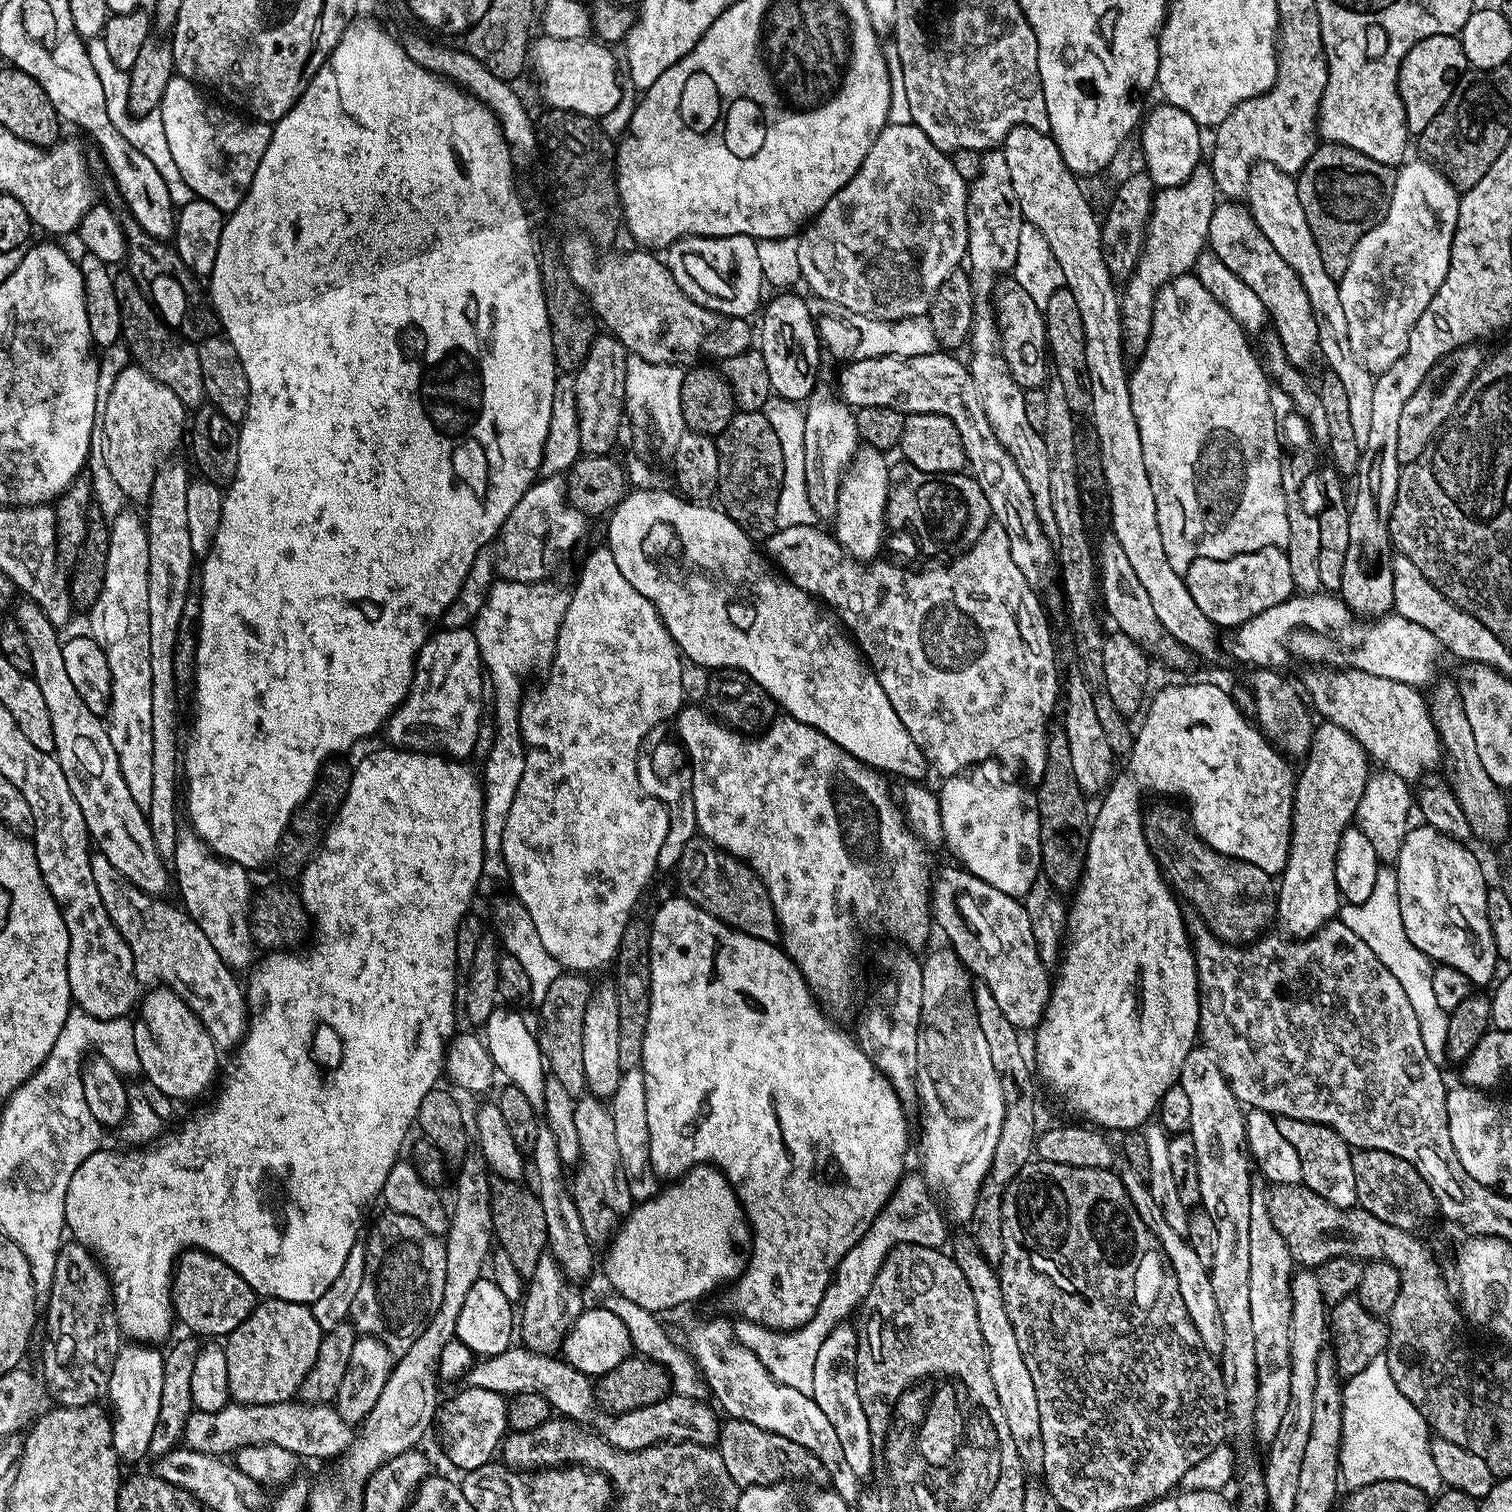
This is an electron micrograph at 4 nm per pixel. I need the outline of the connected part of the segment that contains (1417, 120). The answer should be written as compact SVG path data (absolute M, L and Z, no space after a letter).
M1431 36L1422 41L1422 50L1414 54L1406 78L1406 86L1400 86L1400 97L1406 110L1408 131L1418 134L1430 126L1430 122L1446 106L1456 83L1470 65L1456 36Z

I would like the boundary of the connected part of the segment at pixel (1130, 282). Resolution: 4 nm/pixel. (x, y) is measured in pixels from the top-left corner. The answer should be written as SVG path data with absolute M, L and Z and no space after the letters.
M1201 166L1177 188L1162 188L1152 199L1152 213L1148 219L1148 232L1144 235L1144 249L1140 261L1126 281L1128 297L1120 301L1120 318L1124 325L1124 340L1129 345L1143 346L1152 329L1152 307L1156 293L1174 278L1189 275L1195 269L1196 259L1206 251L1210 218L1218 203L1216 182L1212 169Z

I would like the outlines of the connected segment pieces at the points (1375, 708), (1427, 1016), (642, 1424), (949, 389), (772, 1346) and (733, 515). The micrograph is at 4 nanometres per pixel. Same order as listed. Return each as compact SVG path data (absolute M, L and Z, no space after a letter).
M1320 666L1317 672L1308 672L1304 676L1304 688L1303 691L1306 693L1307 699L1310 701L1311 707L1315 709L1317 713L1321 712L1323 719L1330 724L1337 724L1338 726L1342 726L1344 730L1354 737L1357 742L1362 745L1365 752L1368 753L1369 757L1373 761L1376 760L1377 765L1383 766L1387 771L1393 772L1394 774L1398 774L1403 780L1407 780L1409 782L1415 782L1416 779L1419 778L1423 772L1428 772L1432 767L1435 766L1439 760L1442 760L1442 749L1440 747L1440 735L1436 733L1436 727L1434 726L1434 722L1432 721L1432 709L1430 707L1429 701L1426 699L1425 693L1424 696L1419 687L1413 686L1411 684L1403 684L1402 682L1394 682L1390 678L1378 678L1374 674L1366 674L1365 672L1359 672L1358 670L1354 670L1353 668L1349 668L1347 670L1337 670L1332 666Z
M1377 867L1374 890L1370 890L1370 898L1357 904L1341 903L1338 919L1346 926L1350 926L1350 930L1354 930L1354 934L1358 934L1358 938L1362 938L1362 942L1366 942L1370 950L1374 950L1382 966L1386 966L1386 970L1390 970L1390 974L1398 978L1402 990L1406 990L1406 998L1410 998L1410 1006L1414 1006L1414 1014L1418 1018L1418 1030L1422 1034L1422 1046L1426 1046L1426 1054L1437 1066L1443 1065L1448 1050L1449 1012L1442 1010L1442 1006L1438 1006L1434 995L1433 961L1423 956L1418 946L1414 946L1414 942L1410 942L1406 934L1406 926L1402 926L1402 910L1398 906L1398 878L1395 867Z
M669 1394L662 1402L651 1403L650 1406L636 1407L634 1411L622 1412L612 1415L611 1413L599 1413L595 1429L597 1433L605 1438L610 1445L626 1451L638 1451L646 1449L650 1445L661 1443L680 1443L689 1440L694 1444L715 1445L719 1439L721 1429L720 1418L709 1407L709 1403L696 1401L692 1398L681 1397L678 1394Z
M946 350L902 357L880 356L856 358L849 361L838 378L839 397L849 407L862 408L882 406L901 412L938 413L950 417L959 432L964 457L973 476L986 494L994 519L1006 530L1010 538L1010 558L1014 558L1018 570L1037 590L1048 580L1048 571L1054 568L1054 544L1044 532L1036 516L1033 495L1026 484L1026 478L1019 473L1018 466L1005 447L998 441L990 426L989 418L979 401L974 378L967 365Z
M909 1171L901 1178L900 1185L892 1192L892 1197L888 1199L878 1218L874 1218L870 1230L866 1230L864 1237L842 1258L810 1322L795 1330L777 1330L740 1318L734 1324L734 1339L746 1346L746 1350L750 1350L750 1354L754 1354L754 1358L758 1358L762 1366L766 1366L768 1373L779 1384L811 1396L814 1390L814 1361L818 1359L822 1342L826 1342L830 1330L847 1321L851 1310L853 1313L861 1303L862 1297L870 1290L872 1280L893 1247L898 1244L917 1244L938 1249L945 1247L944 1239L948 1236L947 1230L944 1229L945 1217L932 1196L934 1197L933 1189L929 1188L923 1175L919 1171Z
M737 411L715 441L718 450L716 490L719 507L753 542L767 542L778 527L777 503L785 470L782 449L773 427L763 411Z

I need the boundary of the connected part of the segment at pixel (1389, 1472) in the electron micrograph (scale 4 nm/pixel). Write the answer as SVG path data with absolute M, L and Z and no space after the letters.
M1387 1355L1374 1358L1361 1373L1348 1378L1343 1390L1341 1481L1353 1490L1373 1480L1400 1479L1427 1494L1439 1493L1442 1481L1431 1457L1430 1427L1390 1378Z

